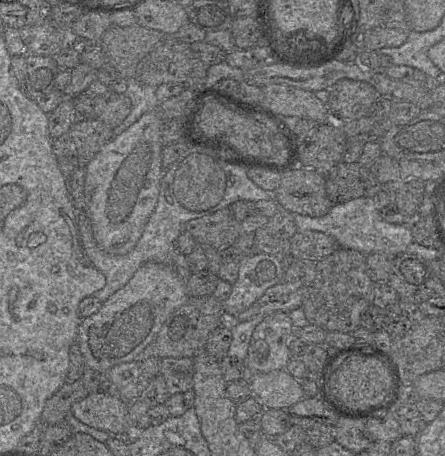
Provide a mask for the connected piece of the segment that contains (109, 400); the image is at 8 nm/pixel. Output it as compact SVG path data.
M102 391L87 394L75 402L71 413L82 423L106 431L110 435L120 435L131 424L128 416L128 403L119 396Z

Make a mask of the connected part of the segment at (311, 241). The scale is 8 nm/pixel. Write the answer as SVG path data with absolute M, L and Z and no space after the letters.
M297 231L290 241L296 260L317 262L339 248L333 237L320 231Z

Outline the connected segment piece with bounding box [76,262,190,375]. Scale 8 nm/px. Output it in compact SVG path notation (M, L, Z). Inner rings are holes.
M157 262L144 263L124 287L102 303L96 313L81 319L76 342L85 365L103 375L115 365L135 360L154 340L166 319L189 297L186 282L177 275L171 266Z

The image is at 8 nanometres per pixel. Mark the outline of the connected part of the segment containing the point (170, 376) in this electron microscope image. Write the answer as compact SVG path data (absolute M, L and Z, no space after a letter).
M190 357L162 358L160 375L165 379L170 395L193 389L194 366Z

